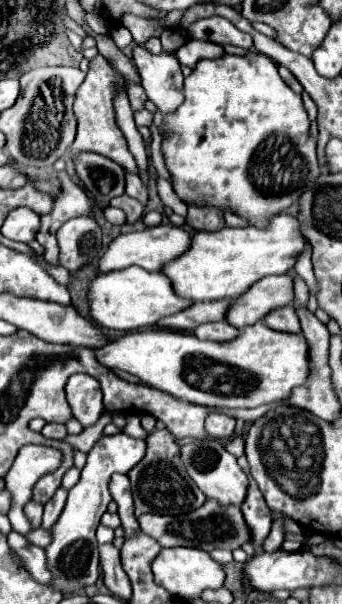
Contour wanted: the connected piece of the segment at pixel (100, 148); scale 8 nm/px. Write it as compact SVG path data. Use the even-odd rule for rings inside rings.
M97 54L89 64L87 78L79 86L77 96L75 96L75 104L73 104L73 110L75 110L75 116L77 116L77 138L71 144L71 160L77 162L81 152L95 152L95 154L101 154L101 156L117 162L117 164L123 164L123 168L127 172L133 172L133 174L139 176L137 162L133 160L133 154L129 154L127 140L125 140L125 136L123 136L123 132L121 132L121 128L117 126L117 120L115 120L113 100L119 92L127 92L125 78L109 64L107 58Z

